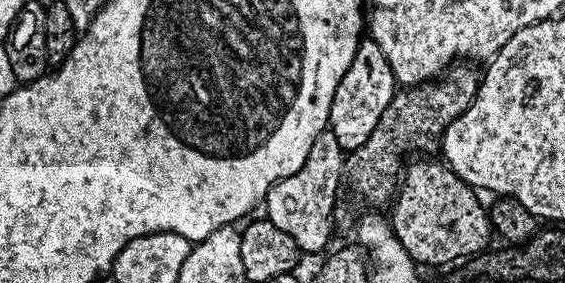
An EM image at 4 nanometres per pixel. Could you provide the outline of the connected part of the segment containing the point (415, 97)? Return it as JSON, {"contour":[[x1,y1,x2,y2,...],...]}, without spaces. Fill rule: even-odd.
{"contour":[[459,61,447,68,445,74,418,87,403,87,396,90,395,96,385,105,377,129,356,151,346,156,345,175,355,186,355,191,367,203,390,204,397,194,397,184,404,166,403,155,435,153,443,142,443,131,475,100,479,92,481,71,478,66,467,61],[414,151,419,151,415,152],[435,151,435,152,431,152]]}

